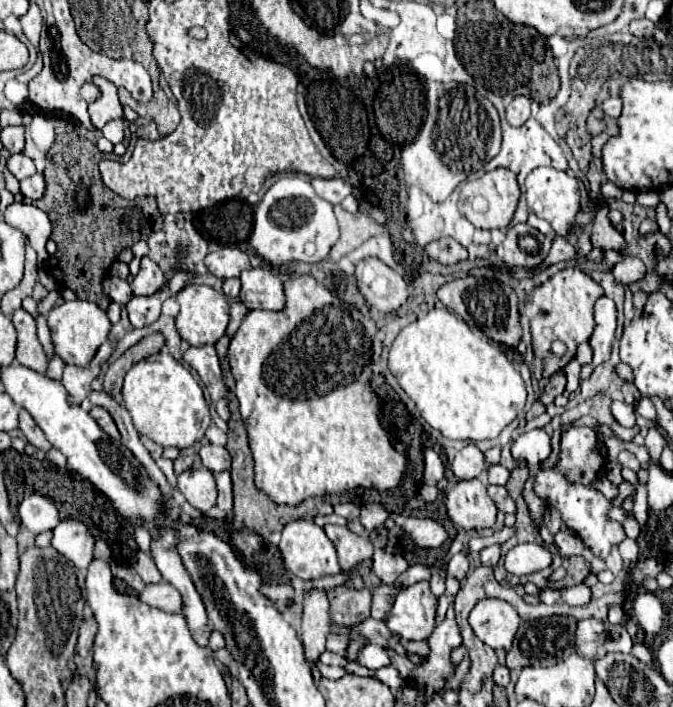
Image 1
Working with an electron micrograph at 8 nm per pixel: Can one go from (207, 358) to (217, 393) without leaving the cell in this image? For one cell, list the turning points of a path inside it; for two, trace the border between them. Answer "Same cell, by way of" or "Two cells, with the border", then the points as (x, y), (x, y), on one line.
Same cell, by way of (217, 377)

